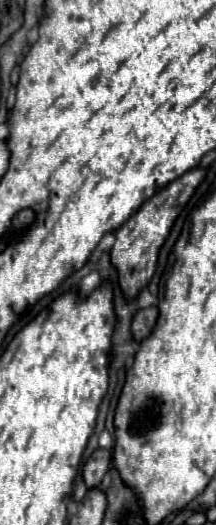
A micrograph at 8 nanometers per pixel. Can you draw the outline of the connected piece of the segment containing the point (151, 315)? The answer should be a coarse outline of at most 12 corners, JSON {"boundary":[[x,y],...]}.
{"boundary":[[139,309],[131,331],[141,343],[151,335],[157,321],[157,309]]}

